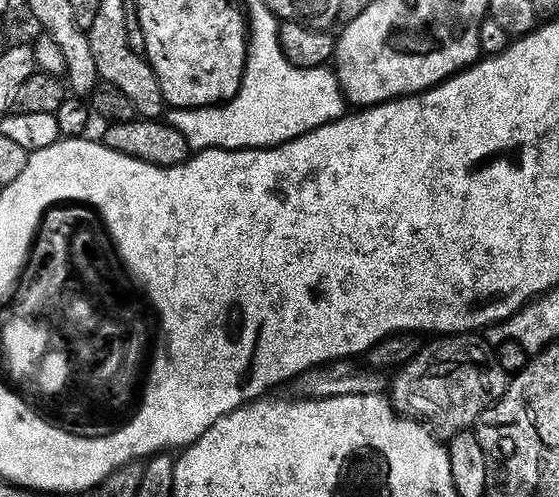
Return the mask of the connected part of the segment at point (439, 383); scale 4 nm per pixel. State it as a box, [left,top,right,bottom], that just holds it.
[390,334,510,429]

